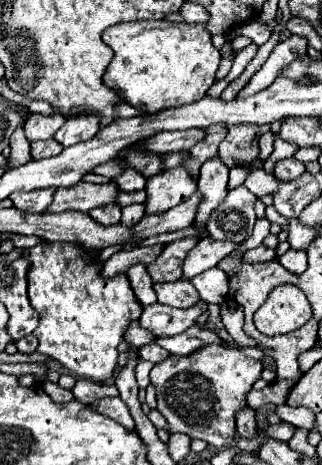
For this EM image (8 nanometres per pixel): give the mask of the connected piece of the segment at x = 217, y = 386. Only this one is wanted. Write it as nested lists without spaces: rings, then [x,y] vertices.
[[[206,344],[188,356],[168,356],[154,364],[150,380],[156,388],[158,412],[168,420],[170,432],[200,438],[214,448],[230,446],[236,436],[234,414],[246,406],[246,394],[262,374],[262,362],[248,358],[242,350]]]

